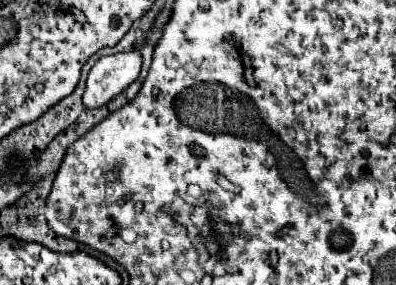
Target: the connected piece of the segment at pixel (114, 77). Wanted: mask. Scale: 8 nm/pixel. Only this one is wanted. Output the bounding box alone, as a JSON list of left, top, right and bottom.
[86,50,140,108]

